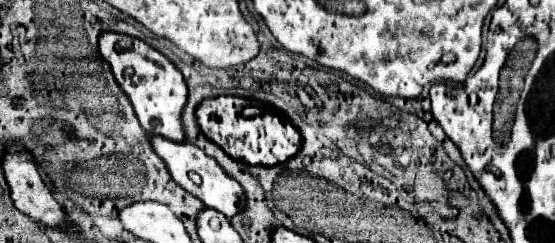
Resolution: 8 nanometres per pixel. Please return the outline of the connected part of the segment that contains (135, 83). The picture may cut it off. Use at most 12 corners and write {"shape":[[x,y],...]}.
{"shape":[[103,33],[99,51],[141,127],[187,141],[187,83],[161,51]]}

